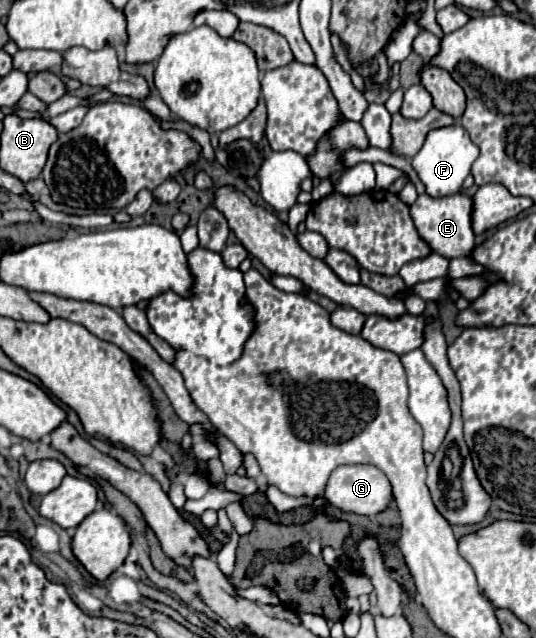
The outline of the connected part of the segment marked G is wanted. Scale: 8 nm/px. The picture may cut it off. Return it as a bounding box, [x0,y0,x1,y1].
[324,465,392,515]

